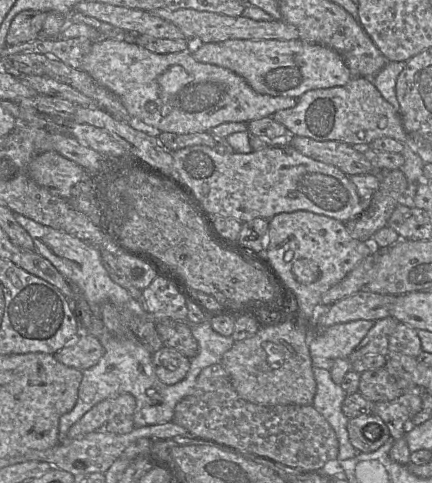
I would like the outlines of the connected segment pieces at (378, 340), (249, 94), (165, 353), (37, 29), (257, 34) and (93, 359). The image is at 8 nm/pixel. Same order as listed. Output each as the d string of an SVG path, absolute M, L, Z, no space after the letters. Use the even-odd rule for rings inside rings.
M393 316L375 321L375 325L348 356L347 359L351 364L351 368L353 362L365 355L381 354L387 357L389 336L399 323Z
M120 36L95 41L90 51L83 57L80 69L119 96L132 118L160 132L176 134L209 132L213 127L225 122L250 122L263 117L272 117L278 110L293 108L297 104L296 98L259 94L231 70L196 61L191 51L156 54L135 43L127 42Z
M164 345L152 354L151 361L157 377L167 385L180 382L190 368L189 358L176 349Z
M25 10L18 13L9 27L6 44L14 46L32 41L41 36L46 12Z
M155 9L151 12L176 25L189 39L196 44L222 42L232 39L247 40L296 40L299 39L298 29L286 21L256 21L243 16L227 16L212 12L197 11L194 9Z
M81 329L74 341L53 355L66 366L86 370L96 365L103 354L104 348L99 339Z

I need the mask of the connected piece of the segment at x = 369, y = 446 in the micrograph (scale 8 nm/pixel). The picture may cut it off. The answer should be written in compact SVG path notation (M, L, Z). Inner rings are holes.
M374 415L350 418L347 423L349 441L358 452L374 452L391 437L384 421Z

